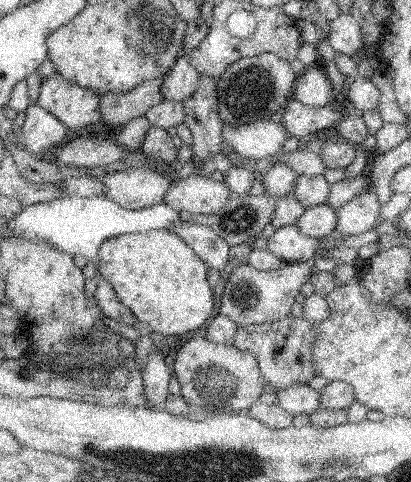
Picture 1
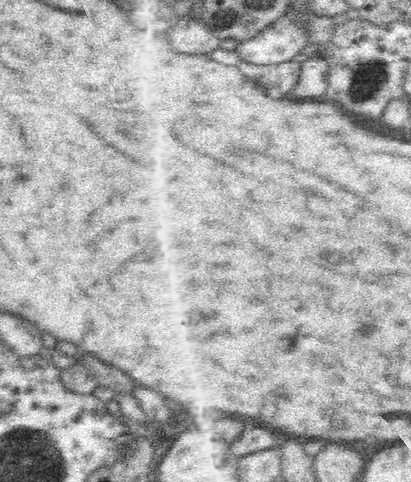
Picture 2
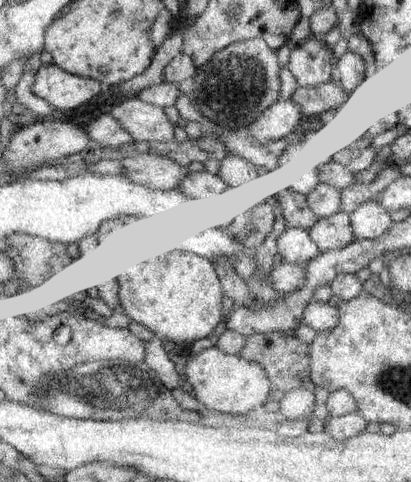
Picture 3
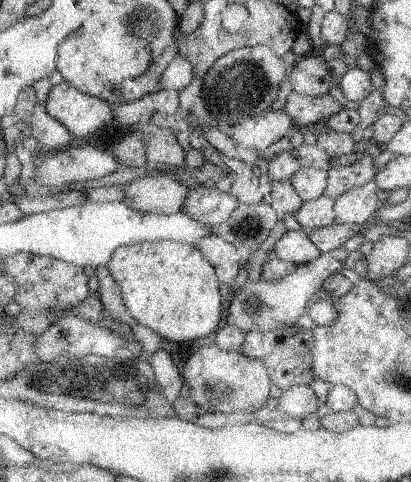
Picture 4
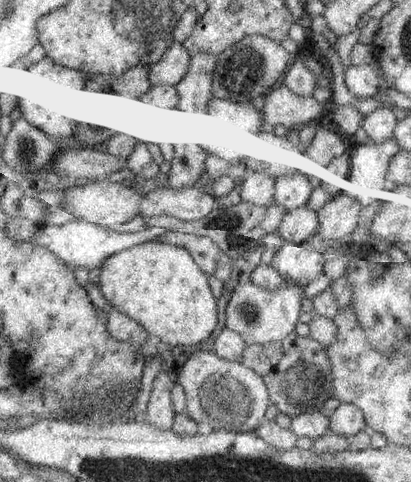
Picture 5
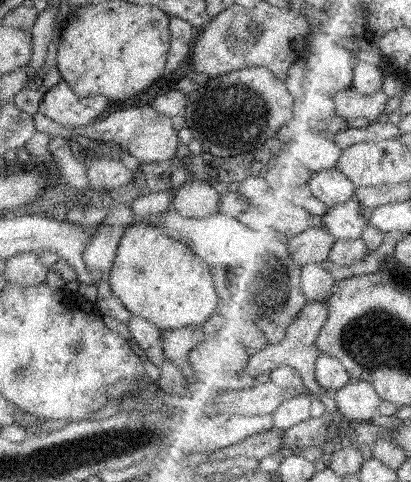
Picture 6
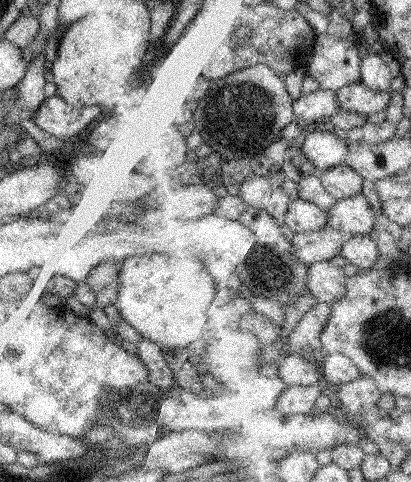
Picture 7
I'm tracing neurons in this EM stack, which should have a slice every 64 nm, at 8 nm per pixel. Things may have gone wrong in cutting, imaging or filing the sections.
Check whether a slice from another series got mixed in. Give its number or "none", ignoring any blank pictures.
2

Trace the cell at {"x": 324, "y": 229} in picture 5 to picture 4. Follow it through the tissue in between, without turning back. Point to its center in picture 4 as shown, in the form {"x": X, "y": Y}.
{"x": 355, "y": 207}

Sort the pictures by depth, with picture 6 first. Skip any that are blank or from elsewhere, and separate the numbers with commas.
6, 7, 3, 4, 1, 5

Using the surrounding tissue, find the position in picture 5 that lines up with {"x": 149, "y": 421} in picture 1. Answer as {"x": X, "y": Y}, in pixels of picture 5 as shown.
{"x": 157, "y": 436}

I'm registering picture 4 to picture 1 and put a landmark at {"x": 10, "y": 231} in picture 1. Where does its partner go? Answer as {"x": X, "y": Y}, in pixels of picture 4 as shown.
{"x": 17, "y": 239}

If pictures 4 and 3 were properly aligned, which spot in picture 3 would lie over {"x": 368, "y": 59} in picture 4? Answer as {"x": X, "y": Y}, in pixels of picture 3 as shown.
{"x": 363, "y": 46}

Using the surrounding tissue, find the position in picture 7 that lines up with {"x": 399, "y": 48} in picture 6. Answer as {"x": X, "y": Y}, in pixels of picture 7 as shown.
{"x": 408, "y": 41}

